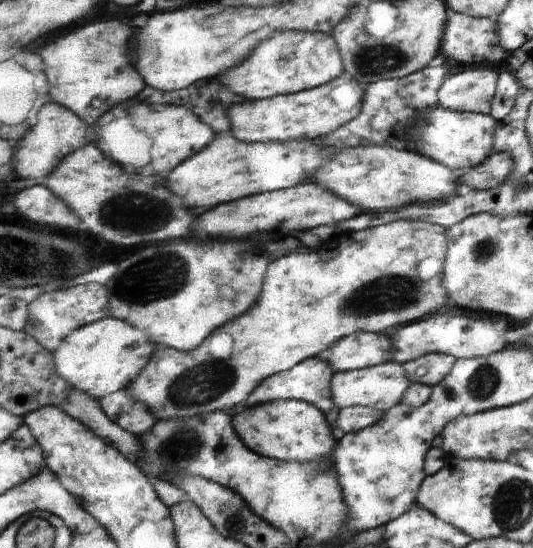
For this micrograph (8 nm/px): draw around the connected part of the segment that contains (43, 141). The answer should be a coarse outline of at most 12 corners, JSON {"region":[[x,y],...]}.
{"region":[[60,103],[17,143],[24,179],[54,175],[86,147],[88,125]]}

